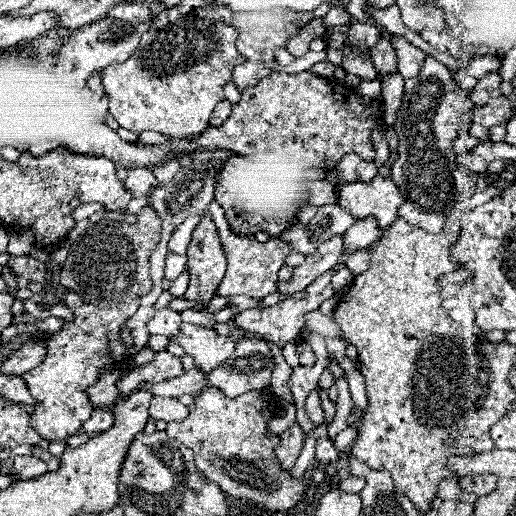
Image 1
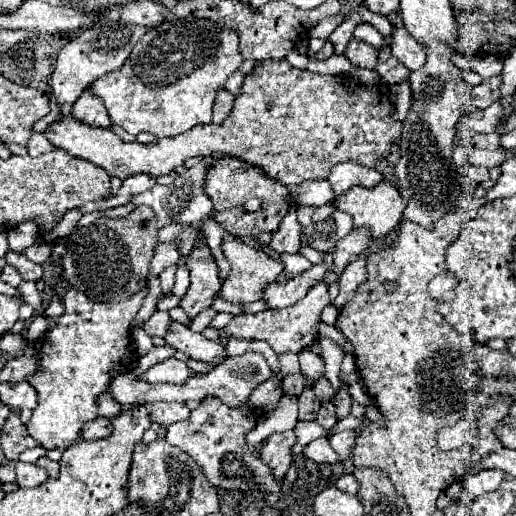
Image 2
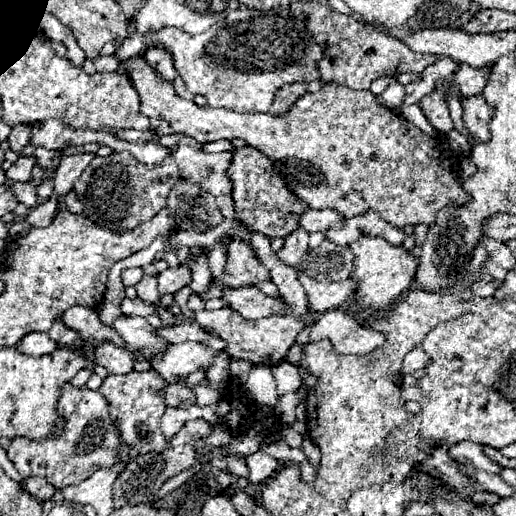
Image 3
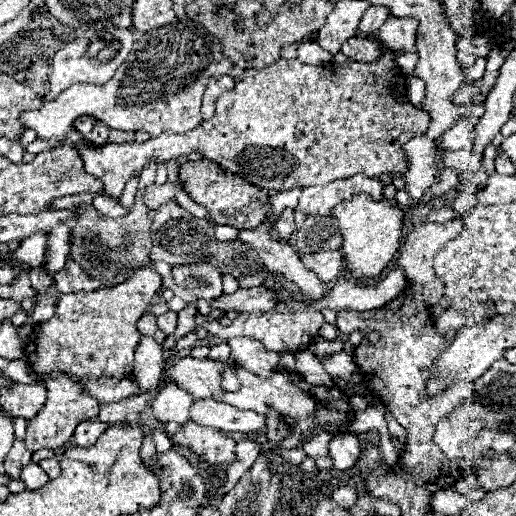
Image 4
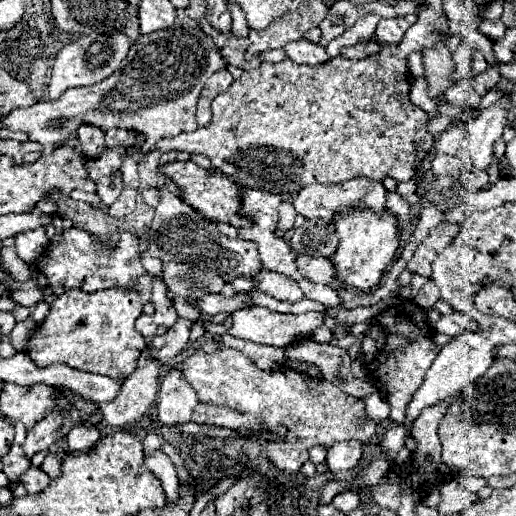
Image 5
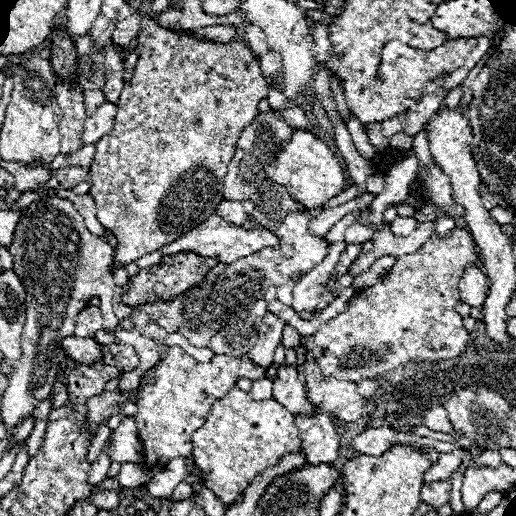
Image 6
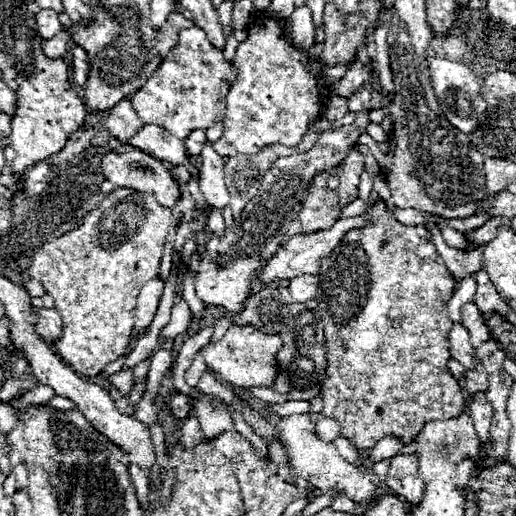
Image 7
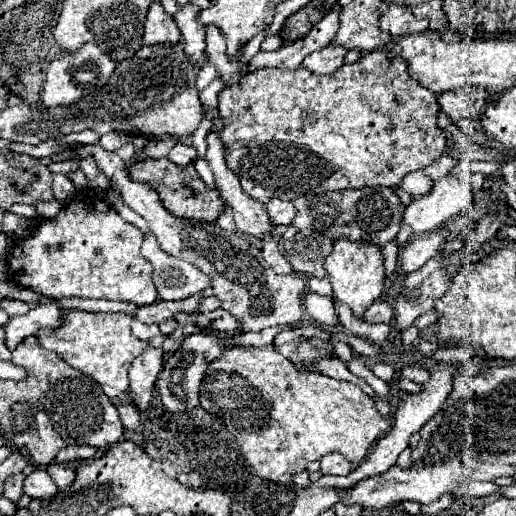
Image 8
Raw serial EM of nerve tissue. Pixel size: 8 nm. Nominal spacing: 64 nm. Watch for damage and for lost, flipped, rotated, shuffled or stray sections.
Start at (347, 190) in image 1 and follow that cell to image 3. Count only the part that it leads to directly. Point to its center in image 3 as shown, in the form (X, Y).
(383, 270)

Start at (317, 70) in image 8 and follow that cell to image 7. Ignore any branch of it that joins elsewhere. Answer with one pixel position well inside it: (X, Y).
(460, 348)

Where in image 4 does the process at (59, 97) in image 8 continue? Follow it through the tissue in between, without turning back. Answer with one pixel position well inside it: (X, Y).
(94, 57)

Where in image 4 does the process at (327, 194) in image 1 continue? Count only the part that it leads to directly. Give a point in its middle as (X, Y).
(283, 200)

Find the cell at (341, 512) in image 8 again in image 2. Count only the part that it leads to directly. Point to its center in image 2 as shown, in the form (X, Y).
(348, 484)

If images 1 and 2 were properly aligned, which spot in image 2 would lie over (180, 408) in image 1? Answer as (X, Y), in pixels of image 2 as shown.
(179, 412)

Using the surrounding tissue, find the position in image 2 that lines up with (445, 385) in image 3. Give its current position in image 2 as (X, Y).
(476, 299)

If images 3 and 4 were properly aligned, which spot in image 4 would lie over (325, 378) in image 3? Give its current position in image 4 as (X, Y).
(363, 337)

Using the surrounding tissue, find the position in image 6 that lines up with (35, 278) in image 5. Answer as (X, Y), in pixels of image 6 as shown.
(164, 461)

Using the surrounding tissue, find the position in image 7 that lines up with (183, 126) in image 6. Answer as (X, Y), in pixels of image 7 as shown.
(384, 343)

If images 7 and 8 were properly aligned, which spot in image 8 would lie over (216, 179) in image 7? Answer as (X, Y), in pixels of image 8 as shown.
(182, 305)

